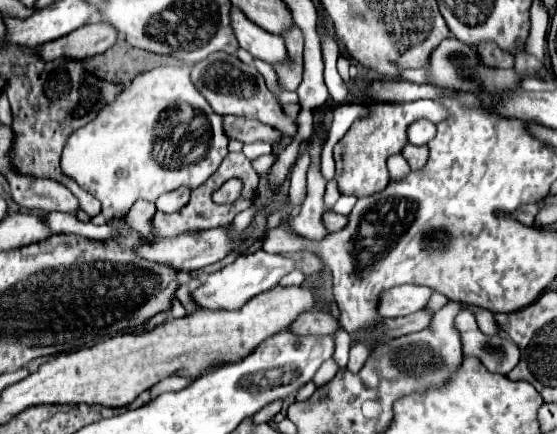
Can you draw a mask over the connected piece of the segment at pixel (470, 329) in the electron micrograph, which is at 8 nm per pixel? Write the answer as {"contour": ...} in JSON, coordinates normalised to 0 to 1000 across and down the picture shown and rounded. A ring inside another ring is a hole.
{"contour":[[[824,717],[817,730],[817,758],[828,772],[831,818],[856,823],[882,859],[910,864],[932,836],[932,800],[917,781],[864,767],[849,721]]]}

